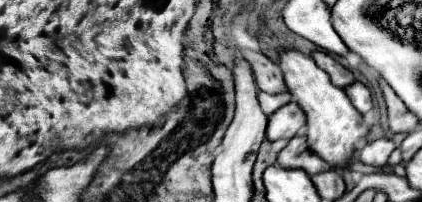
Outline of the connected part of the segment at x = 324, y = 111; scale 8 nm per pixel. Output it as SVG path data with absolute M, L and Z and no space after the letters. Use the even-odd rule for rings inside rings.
M283 48L279 50L279 66L283 70L287 92L293 96L293 100L301 106L301 110L307 116L307 142L311 144L311 150L329 164L335 164L335 170L343 170L351 158L353 146L359 138L367 136L369 124L363 120L363 116L353 108L347 94L333 86L327 72L323 72L311 56L305 56L303 52L295 48Z

